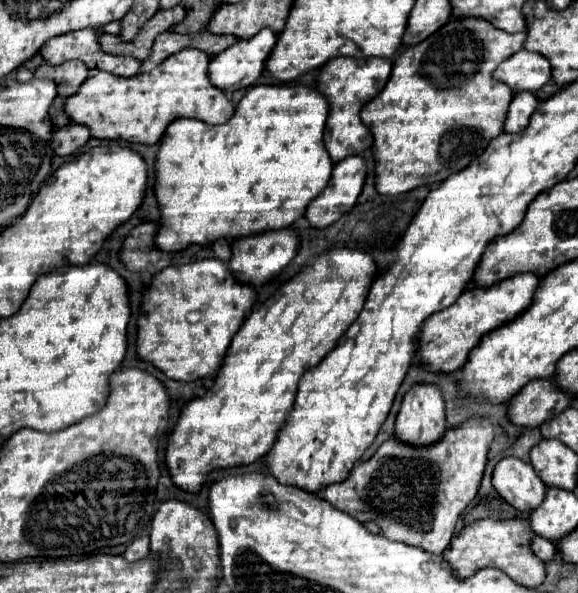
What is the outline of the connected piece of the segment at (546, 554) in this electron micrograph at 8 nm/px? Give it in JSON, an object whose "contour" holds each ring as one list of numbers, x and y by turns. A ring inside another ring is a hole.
{"contour":[[534,536,530,540,530,548,542,562,550,562,554,558,554,554,556,554,556,546,550,540,542,538,542,536]]}

